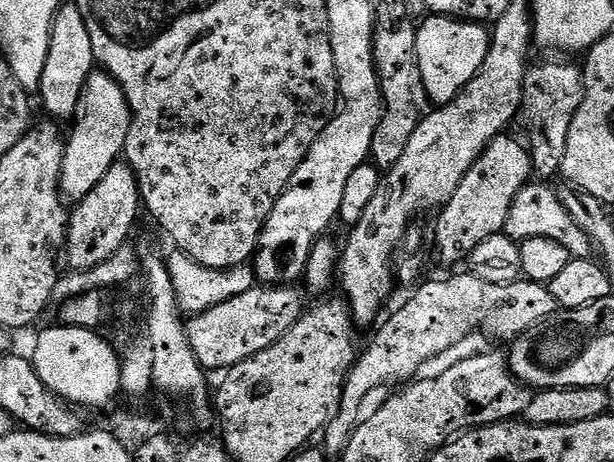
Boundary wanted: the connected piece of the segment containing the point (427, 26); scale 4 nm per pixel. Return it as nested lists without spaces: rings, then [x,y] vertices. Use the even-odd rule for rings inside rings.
[[[428,16],[424,20],[416,27],[418,68],[429,103],[445,106],[464,91],[466,84],[474,80],[478,68],[482,68],[482,60],[488,55],[490,34],[479,22],[443,16]]]

